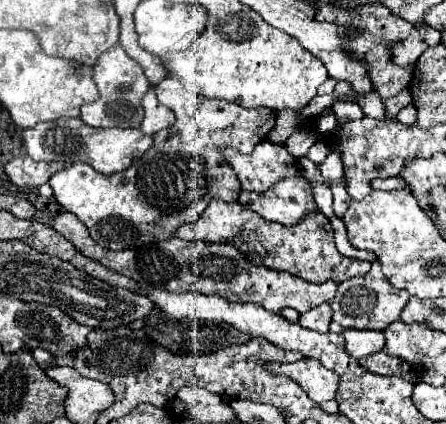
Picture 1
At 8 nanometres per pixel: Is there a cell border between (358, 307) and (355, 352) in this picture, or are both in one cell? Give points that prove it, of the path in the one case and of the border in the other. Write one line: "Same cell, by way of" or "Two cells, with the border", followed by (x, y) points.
Two cells, with the border (339, 329), (370, 329), (379, 330), (383, 332)

